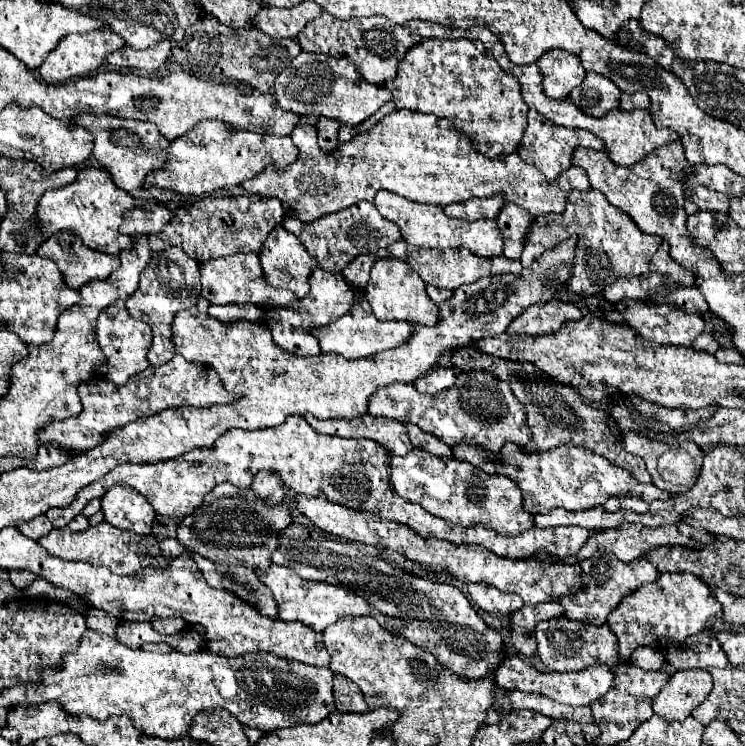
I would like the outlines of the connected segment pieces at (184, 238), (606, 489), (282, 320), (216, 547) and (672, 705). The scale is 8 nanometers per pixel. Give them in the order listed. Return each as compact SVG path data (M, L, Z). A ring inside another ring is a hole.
M202 197L176 209L168 227L160 233L148 235L152 251L168 247L182 247L194 261L204 263L210 259L234 255L234 253L258 253L268 233L284 221L284 209L276 197Z
M506 443L500 453L488 453L480 445L454 445L452 457L458 461L468 461L470 465L476 465L478 469L484 469L486 473L502 473L508 475L516 485L520 487L524 495L524 509L528 509L532 515L536 513L548 513L556 507L564 507L570 511L578 509L590 509L596 505L604 505L608 497L642 497L644 501L654 499L668 499L670 493L656 489L656 485L644 485L638 483L626 469L620 469L606 461L604 457L592 453L590 449L576 447L576 445L562 445L556 449L540 451L540 453L524 453L518 445Z
M314 269L308 283L310 283L310 291L300 303L290 305L288 308L276 307L265 313L264 322L268 329L270 327L274 341L292 355L318 355L320 353L318 341L314 335L310 335L310 329L340 319L344 313L348 313L352 305L352 289L340 273Z
M220 483L216 485L202 501L202 505L190 515L184 517L182 523L176 529L176 539L180 541L180 545L184 545L186 549L200 553L202 557L214 561L216 565L246 565L246 567L268 567L270 555L276 547L276 533L284 531L288 525L292 523L290 517L290 509L284 505L276 505L276 507L266 507L260 499L254 497L254 493L246 487L246 489L238 489L230 483Z
M684 669L672 675L654 699L654 713L666 721L684 721L712 691L712 677L704 669Z

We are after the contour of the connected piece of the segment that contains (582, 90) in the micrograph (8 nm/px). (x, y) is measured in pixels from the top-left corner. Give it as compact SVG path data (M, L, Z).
M588 73L586 79L572 89L572 103L590 117L602 117L610 109L618 107L620 89L608 81L608 77L600 77L598 73Z

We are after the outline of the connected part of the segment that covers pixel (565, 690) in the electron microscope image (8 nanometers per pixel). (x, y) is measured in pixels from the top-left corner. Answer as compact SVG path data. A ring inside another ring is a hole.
M508 657L496 669L496 685L500 685L502 689L508 689L508 691L520 689L520 691L530 691L530 693L542 693L562 705L572 705L572 707L588 705L590 701L602 697L612 687L612 679L614 679L614 673L606 665L592 665L578 673L540 673L532 665L522 661L520 657Z

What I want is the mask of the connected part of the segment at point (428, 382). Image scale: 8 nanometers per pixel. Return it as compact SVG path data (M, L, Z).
M432 369L426 377L420 377L414 381L414 387L420 393L428 393L428 395L436 395L444 389L450 389L450 385L454 385L456 381L456 371L454 369Z

